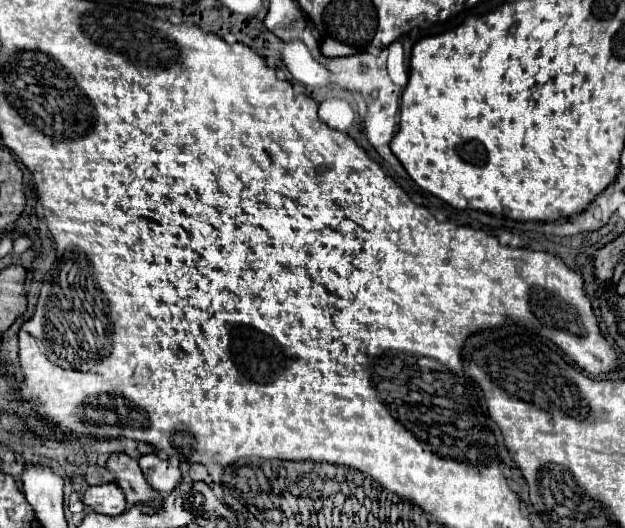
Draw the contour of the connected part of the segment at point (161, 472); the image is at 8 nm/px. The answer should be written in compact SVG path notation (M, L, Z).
M146 455L140 457L140 469L146 477L146 481L160 493L168 495L180 485L180 469L170 465L168 461L162 461L158 455Z

